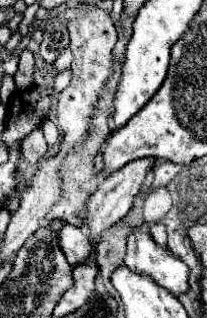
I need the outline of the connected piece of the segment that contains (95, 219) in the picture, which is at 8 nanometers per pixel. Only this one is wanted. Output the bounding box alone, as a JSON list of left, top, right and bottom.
[87,158,153,244]

